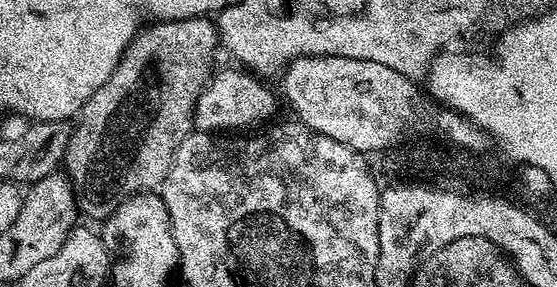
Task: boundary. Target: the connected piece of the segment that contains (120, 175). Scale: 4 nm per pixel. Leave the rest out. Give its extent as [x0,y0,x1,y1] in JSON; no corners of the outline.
[63,16,220,219]

